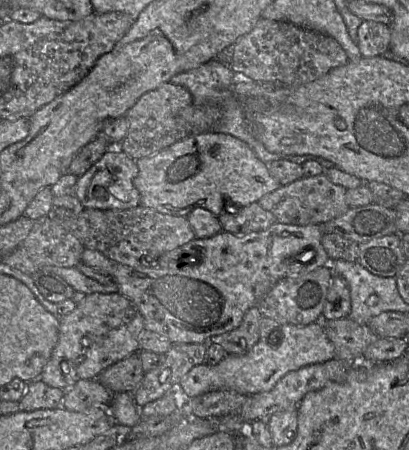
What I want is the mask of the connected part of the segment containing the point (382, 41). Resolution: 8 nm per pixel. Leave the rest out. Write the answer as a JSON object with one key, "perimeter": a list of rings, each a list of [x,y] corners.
{"perimeter":[[[363,20],[357,31],[357,46],[363,57],[381,56],[390,50],[389,25]]]}

